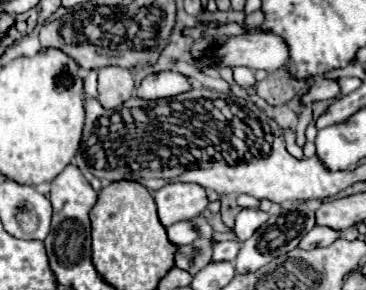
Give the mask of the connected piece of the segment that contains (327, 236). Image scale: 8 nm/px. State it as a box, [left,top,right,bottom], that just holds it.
[300,227,342,249]

